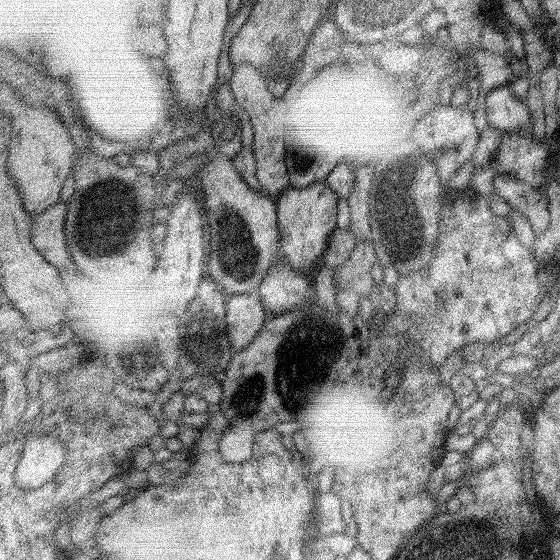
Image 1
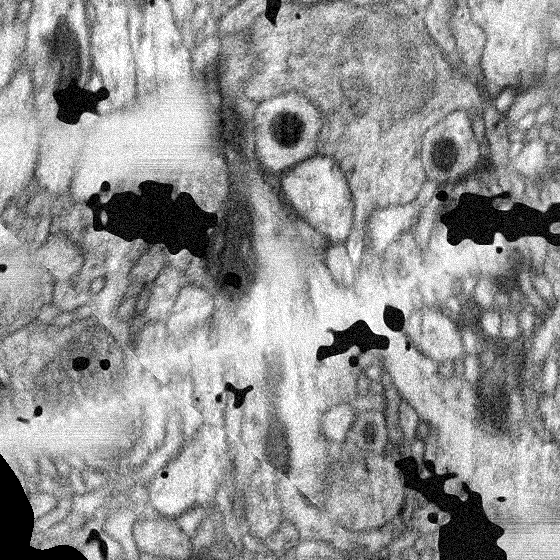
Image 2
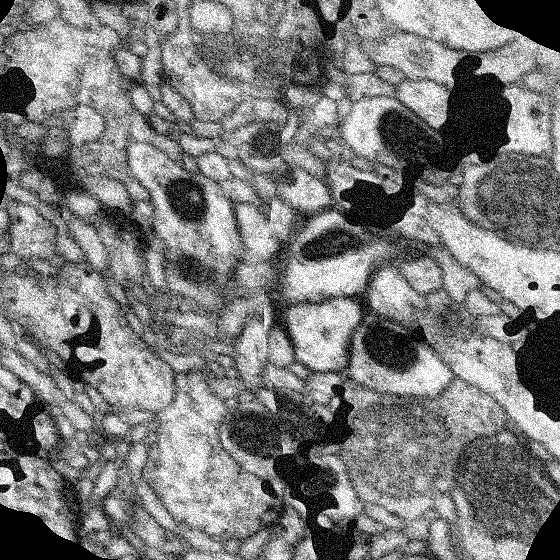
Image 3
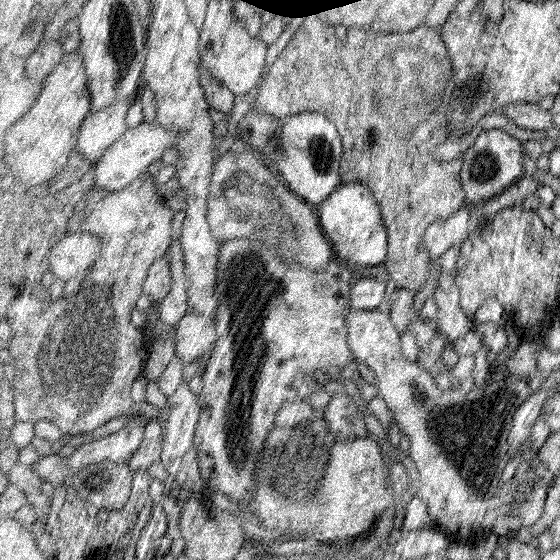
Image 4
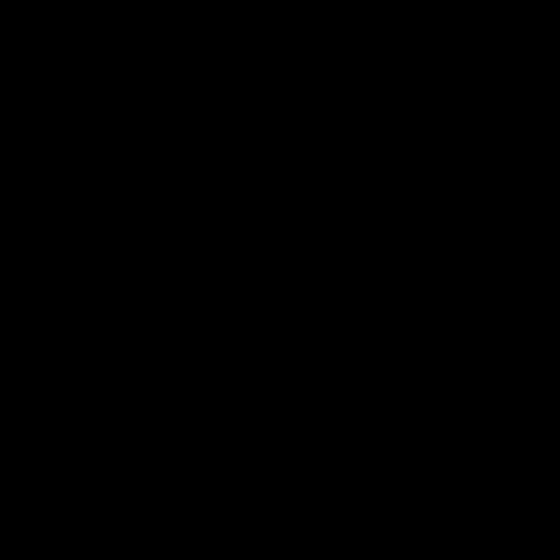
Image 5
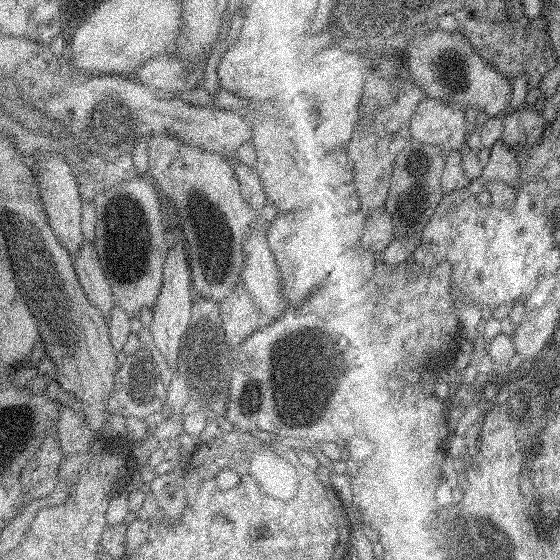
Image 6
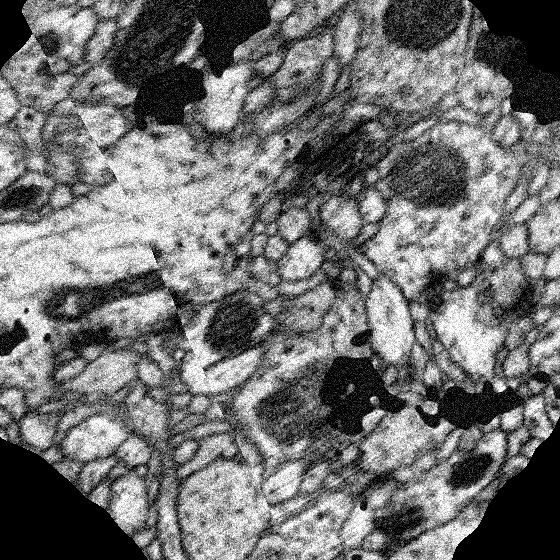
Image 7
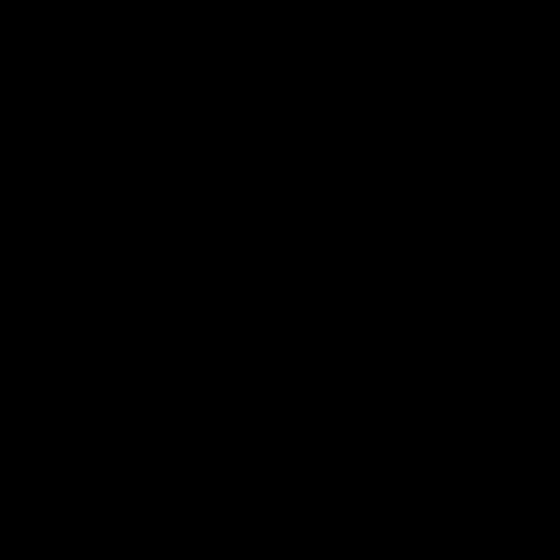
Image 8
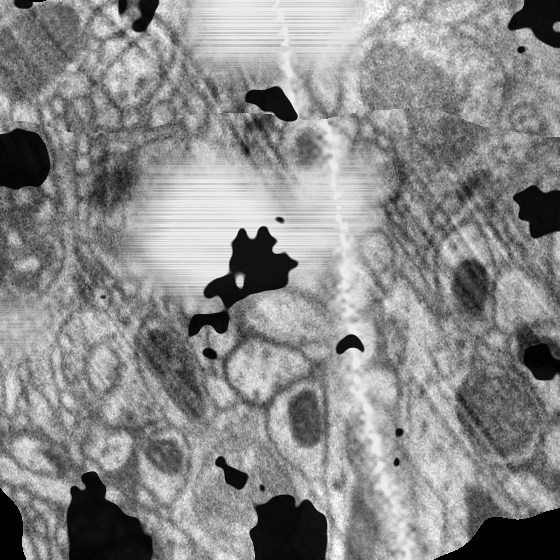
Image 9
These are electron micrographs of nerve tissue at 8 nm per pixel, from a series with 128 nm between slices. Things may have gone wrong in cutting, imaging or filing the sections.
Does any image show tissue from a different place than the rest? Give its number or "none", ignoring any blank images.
7

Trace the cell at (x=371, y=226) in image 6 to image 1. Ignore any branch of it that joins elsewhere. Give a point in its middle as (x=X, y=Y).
(x=367, y=254)

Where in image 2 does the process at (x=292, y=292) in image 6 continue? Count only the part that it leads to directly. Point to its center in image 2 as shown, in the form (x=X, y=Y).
(x=319, y=193)

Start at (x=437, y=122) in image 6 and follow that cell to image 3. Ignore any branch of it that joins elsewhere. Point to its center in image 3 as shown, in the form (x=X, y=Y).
(x=322, y=483)

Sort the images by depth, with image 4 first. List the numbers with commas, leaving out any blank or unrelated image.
4, 2, 9, 3, 1, 6

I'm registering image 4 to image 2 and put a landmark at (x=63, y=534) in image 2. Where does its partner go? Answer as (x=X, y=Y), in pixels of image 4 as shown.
(x=10, y=493)

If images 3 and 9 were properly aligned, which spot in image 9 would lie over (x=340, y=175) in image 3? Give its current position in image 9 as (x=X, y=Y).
(x=402, y=260)

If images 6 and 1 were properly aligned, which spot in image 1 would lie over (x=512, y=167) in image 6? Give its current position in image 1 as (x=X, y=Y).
(x=515, y=180)

